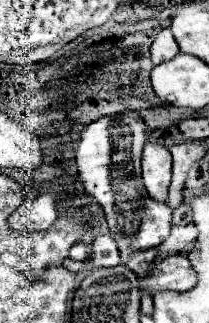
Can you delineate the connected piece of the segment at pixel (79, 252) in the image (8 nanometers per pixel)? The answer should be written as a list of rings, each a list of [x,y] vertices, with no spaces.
[[[77,242],[77,244],[71,248],[71,259],[85,260],[85,258],[89,258],[89,252],[91,252],[91,244],[87,244],[87,242]]]

